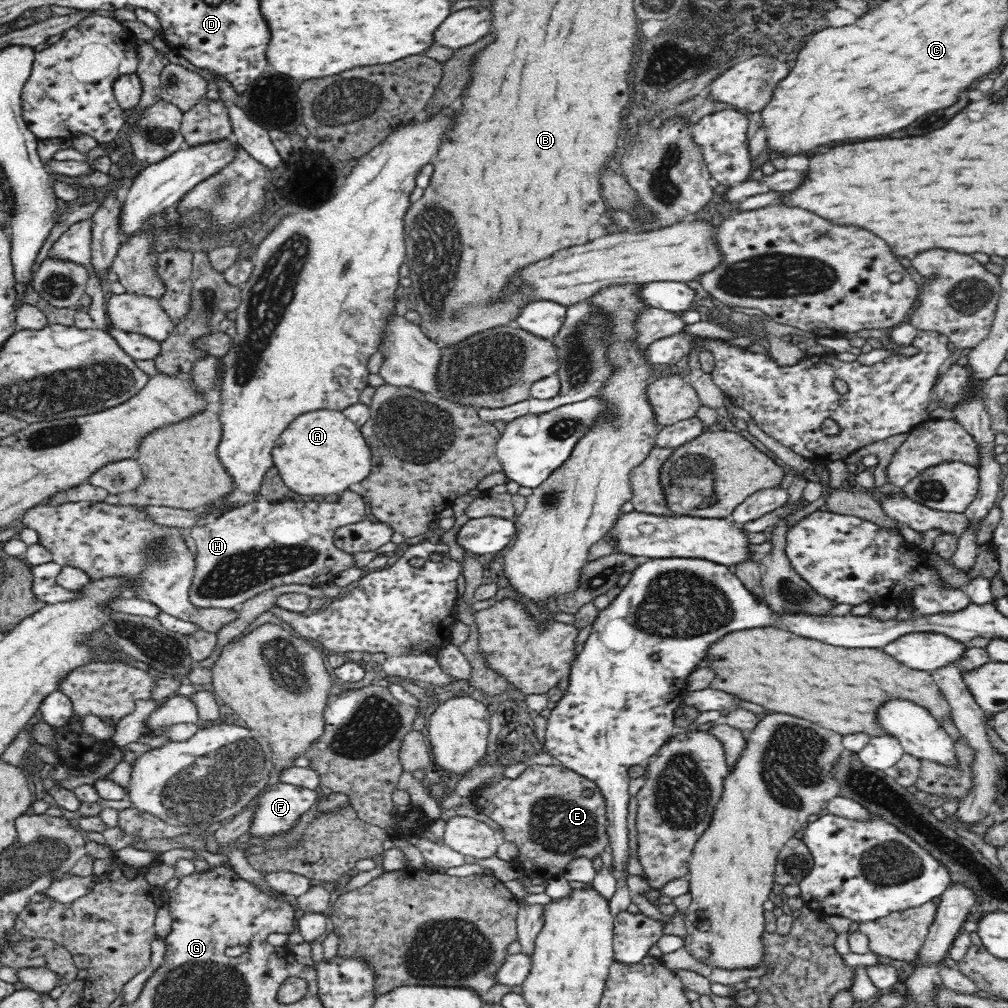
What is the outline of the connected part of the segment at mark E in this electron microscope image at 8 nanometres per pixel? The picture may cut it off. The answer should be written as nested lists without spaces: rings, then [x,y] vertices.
[[[528,764],[528,768],[522,772],[517,778],[501,777],[500,780],[493,783],[484,783],[483,785],[475,788],[475,790],[470,795],[471,803],[478,813],[486,815],[490,820],[493,820],[498,824],[497,834],[500,842],[510,842],[516,846],[516,856],[511,861],[514,868],[522,874],[524,877],[542,877],[543,879],[552,878],[553,876],[561,875],[564,872],[566,865],[578,856],[586,856],[592,858],[596,854],[600,854],[606,845],[608,844],[608,837],[606,832],[606,827],[608,823],[608,818],[606,817],[606,802],[603,799],[602,793],[596,786],[595,782],[588,780],[586,777],[574,772],[560,764],[554,764],[552,766],[543,765],[532,765]]]

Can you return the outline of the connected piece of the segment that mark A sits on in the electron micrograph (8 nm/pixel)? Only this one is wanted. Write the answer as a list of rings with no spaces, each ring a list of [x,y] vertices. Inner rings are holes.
[[[336,410],[306,412],[292,421],[290,428],[276,439],[271,457],[290,493],[300,496],[335,496],[362,482],[372,470],[371,450],[361,430]]]

